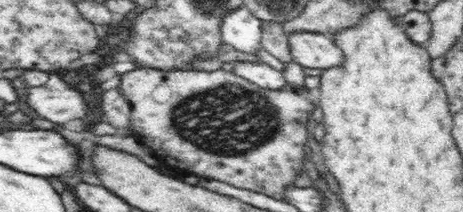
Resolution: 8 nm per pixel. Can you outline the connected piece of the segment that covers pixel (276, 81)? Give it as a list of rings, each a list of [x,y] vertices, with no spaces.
[[[244,60],[244,62],[234,62],[233,64],[233,73],[236,76],[252,81],[262,89],[278,90],[288,84],[282,73],[268,64],[260,64],[256,60],[254,62]]]

